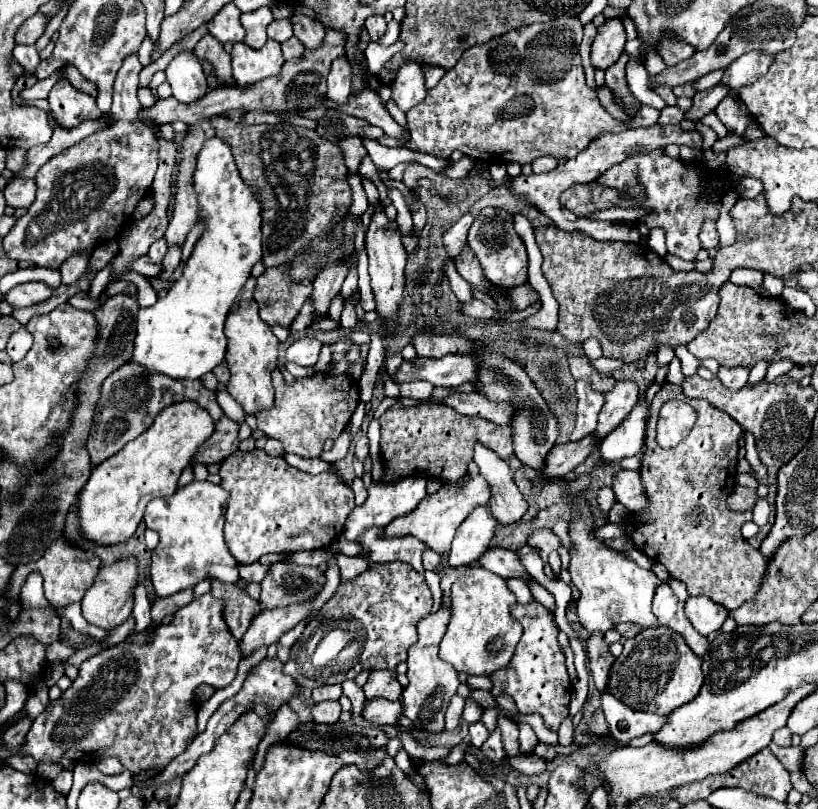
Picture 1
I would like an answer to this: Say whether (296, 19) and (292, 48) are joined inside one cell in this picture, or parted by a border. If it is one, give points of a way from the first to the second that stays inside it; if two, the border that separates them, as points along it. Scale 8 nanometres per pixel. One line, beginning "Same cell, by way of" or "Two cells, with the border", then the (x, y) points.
Two cells, with the border (293, 36), (296, 36), (301, 41), (301, 44), (304, 45), (305, 49)

